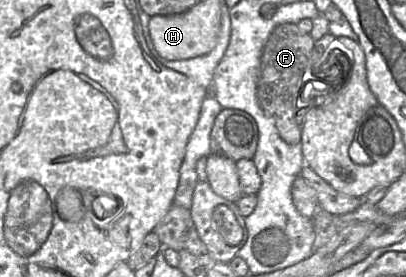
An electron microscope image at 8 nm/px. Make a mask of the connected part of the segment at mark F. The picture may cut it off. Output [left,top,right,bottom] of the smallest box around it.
[257,24,315,145]

